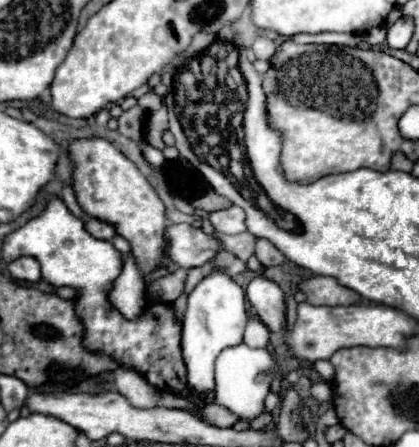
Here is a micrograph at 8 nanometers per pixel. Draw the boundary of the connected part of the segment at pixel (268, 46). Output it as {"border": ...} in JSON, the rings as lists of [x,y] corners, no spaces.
{"border":[[[257,38],[255,44],[251,46],[251,50],[255,52],[255,56],[259,60],[269,60],[275,52],[275,42],[271,38]]]}

